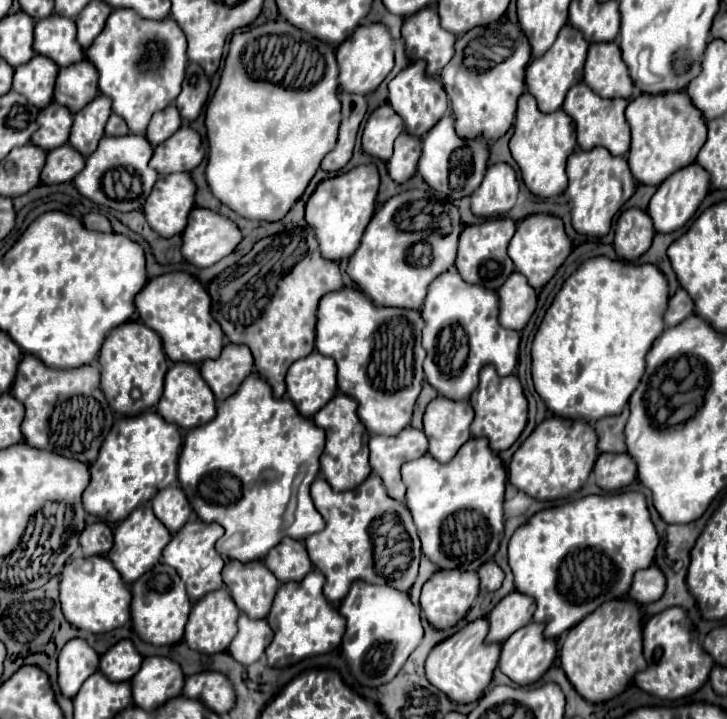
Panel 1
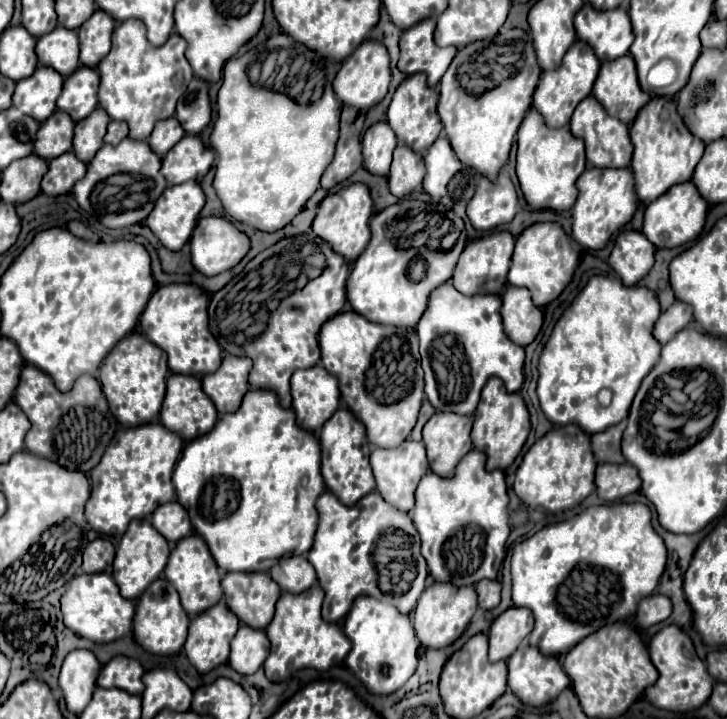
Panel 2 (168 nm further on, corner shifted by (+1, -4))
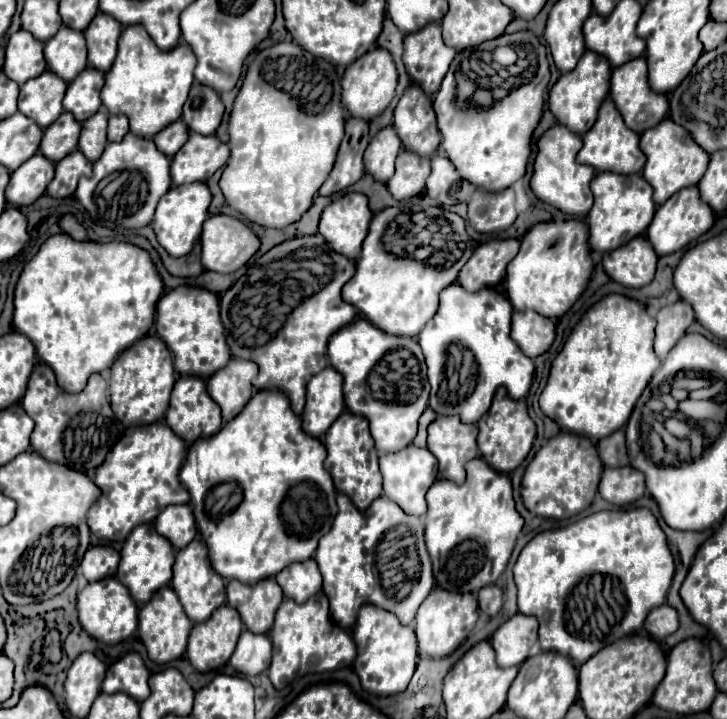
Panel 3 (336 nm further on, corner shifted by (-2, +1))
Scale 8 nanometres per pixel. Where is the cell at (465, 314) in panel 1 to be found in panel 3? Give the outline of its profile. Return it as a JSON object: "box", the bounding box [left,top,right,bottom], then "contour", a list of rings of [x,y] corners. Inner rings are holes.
{"box":[418,282,534,422],"contour":[[[458,282],[450,284],[440,292],[440,308],[418,334],[420,346],[428,364],[428,382],[430,382],[430,408],[440,416],[458,414],[462,422],[478,422],[484,412],[488,412],[492,396],[498,386],[506,386],[508,394],[514,400],[520,400],[528,394],[534,364],[532,360],[510,340],[510,318],[512,304],[506,296],[498,294],[492,288],[482,288],[478,292],[466,292]],[[456,342],[468,348],[474,356],[470,372],[458,372],[458,390],[448,392],[448,376],[446,376],[446,352],[448,346]]]}

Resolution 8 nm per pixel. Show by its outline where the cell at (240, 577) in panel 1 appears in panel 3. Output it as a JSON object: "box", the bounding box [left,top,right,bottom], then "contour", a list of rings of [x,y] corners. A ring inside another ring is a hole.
{"box":[228,578,282,634],"contour":[[[274,578],[260,580],[254,586],[238,580],[228,582],[228,604],[238,608],[244,626],[254,634],[266,634],[272,628],[274,612],[282,598],[282,588]]]}

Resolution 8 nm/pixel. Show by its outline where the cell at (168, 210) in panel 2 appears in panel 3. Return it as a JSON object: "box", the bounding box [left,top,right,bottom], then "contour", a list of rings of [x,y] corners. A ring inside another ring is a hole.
{"box":[152,182,212,258],"contour":[[[192,182],[192,184],[182,184],[182,186],[172,186],[162,200],[156,206],[156,214],[152,220],[152,228],[156,232],[158,242],[166,248],[166,252],[174,258],[184,256],[192,250],[194,242],[198,240],[202,232],[202,224],[208,218],[208,206],[210,206],[212,194],[204,182]]]}

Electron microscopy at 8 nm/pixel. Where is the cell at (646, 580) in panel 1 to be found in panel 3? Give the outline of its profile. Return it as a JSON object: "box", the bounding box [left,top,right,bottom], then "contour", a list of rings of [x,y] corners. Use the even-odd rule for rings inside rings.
{"box":[644,604,678,640],"contour":[[[662,604],[650,610],[650,616],[646,618],[644,628],[654,640],[664,640],[668,634],[672,634],[678,628],[678,614],[672,606]]]}

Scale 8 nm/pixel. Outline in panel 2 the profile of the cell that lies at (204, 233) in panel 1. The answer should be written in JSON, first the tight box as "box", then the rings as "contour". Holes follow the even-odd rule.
{"box":[191,217,249,277],"contour":[[[205,217],[199,219],[193,235],[191,235],[191,261],[195,265],[195,269],[207,277],[219,275],[223,271],[233,269],[249,251],[249,237],[245,233],[241,233],[229,219],[225,217]]]}

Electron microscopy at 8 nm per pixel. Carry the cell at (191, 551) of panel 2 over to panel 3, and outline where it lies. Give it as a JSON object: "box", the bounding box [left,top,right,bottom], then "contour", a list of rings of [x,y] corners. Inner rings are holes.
{"box":[172,540,226,622],"contour":[[[192,540],[186,548],[178,550],[176,560],[174,560],[172,588],[176,590],[184,610],[192,622],[208,620],[210,612],[214,612],[214,608],[220,608],[226,602],[226,582],[222,576],[218,576],[218,572],[214,572],[210,558],[208,558],[208,548],[202,540]]]}

